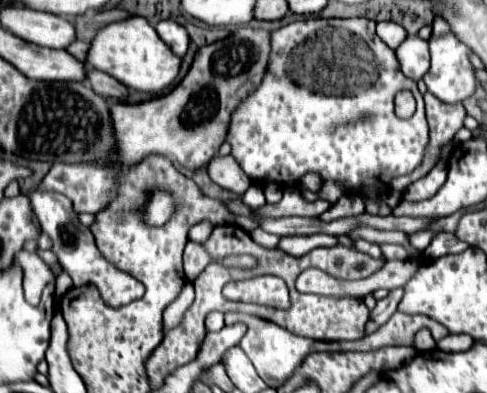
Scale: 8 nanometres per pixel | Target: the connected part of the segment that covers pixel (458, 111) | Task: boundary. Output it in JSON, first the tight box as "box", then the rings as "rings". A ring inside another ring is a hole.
{"box":[391,93,467,191],"rings":[[[425,93],[425,109],[427,109],[427,121],[429,121],[429,131],[431,131],[427,153],[423,157],[423,163],[413,173],[391,181],[391,187],[395,191],[405,191],[411,183],[425,177],[437,165],[443,145],[453,141],[455,133],[463,127],[463,121],[467,117],[465,107],[461,103],[447,105],[431,93]]]}

